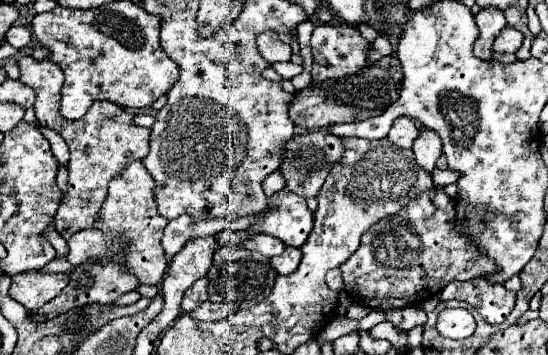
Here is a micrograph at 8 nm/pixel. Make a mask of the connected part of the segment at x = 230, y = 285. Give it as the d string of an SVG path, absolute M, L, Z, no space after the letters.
M224 246L220 252L214 254L208 278L210 278L208 296L212 302L224 302L230 304L234 310L242 310L242 308L252 308L254 304L268 298L274 286L276 270L270 266L270 260L258 252L238 246Z

